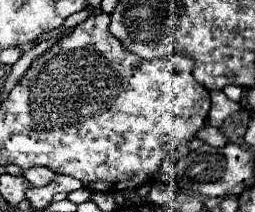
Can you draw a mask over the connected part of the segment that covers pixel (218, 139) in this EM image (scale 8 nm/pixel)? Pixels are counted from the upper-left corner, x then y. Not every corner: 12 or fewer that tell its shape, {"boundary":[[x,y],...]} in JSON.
{"boundary":[[203,126],[195,134],[213,146],[223,146],[227,140],[213,126]]}

